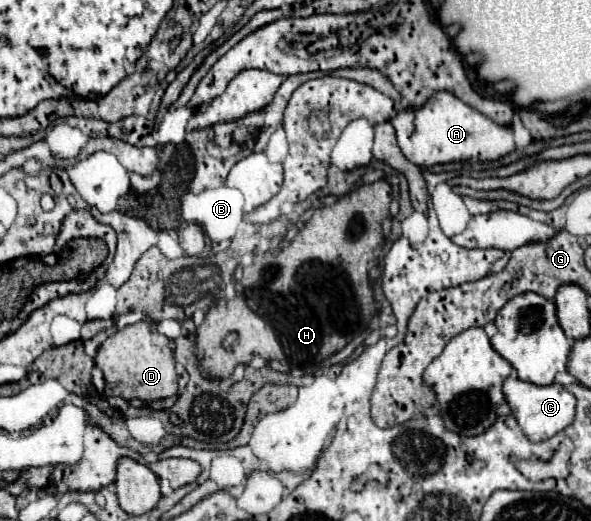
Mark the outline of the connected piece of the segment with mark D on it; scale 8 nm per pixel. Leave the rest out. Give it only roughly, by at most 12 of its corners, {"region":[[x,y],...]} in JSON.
{"region":[[151,319],[109,335],[97,351],[109,393],[177,395],[169,339]]}

